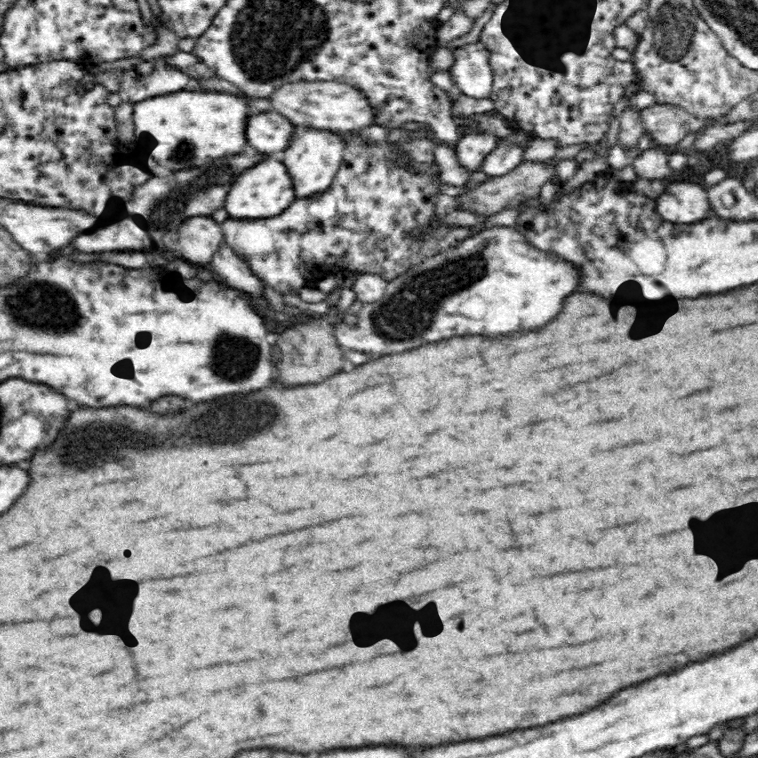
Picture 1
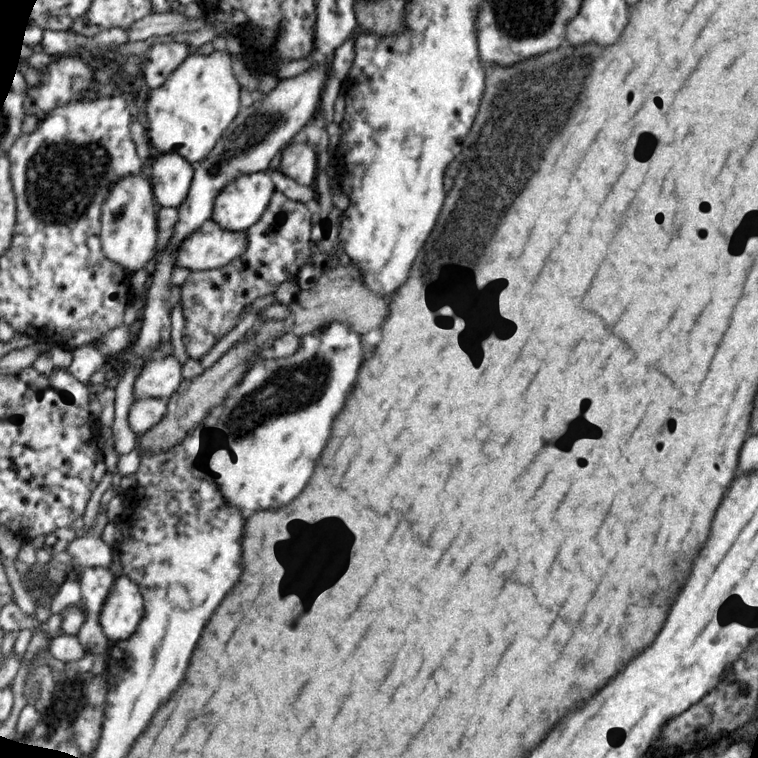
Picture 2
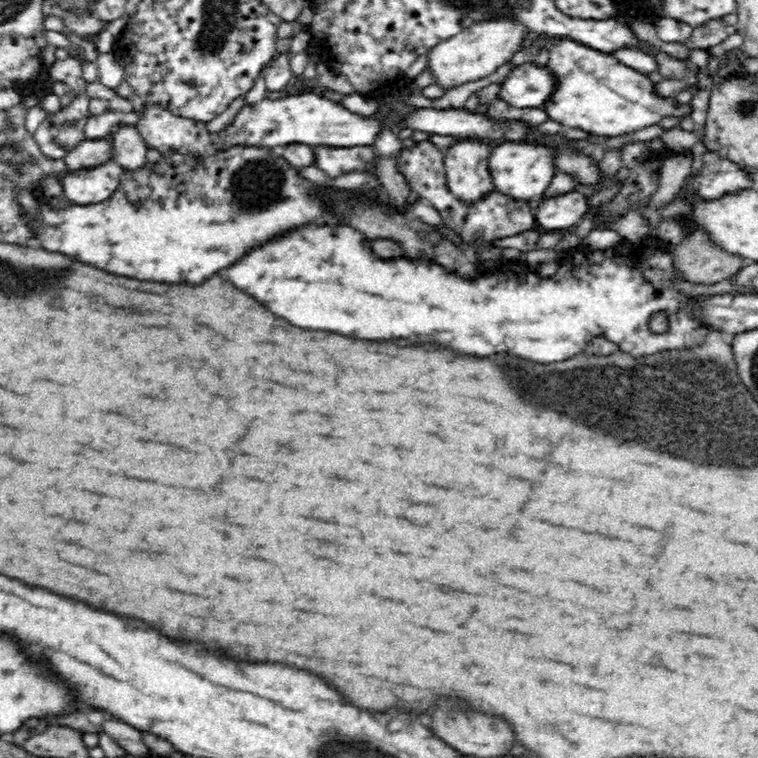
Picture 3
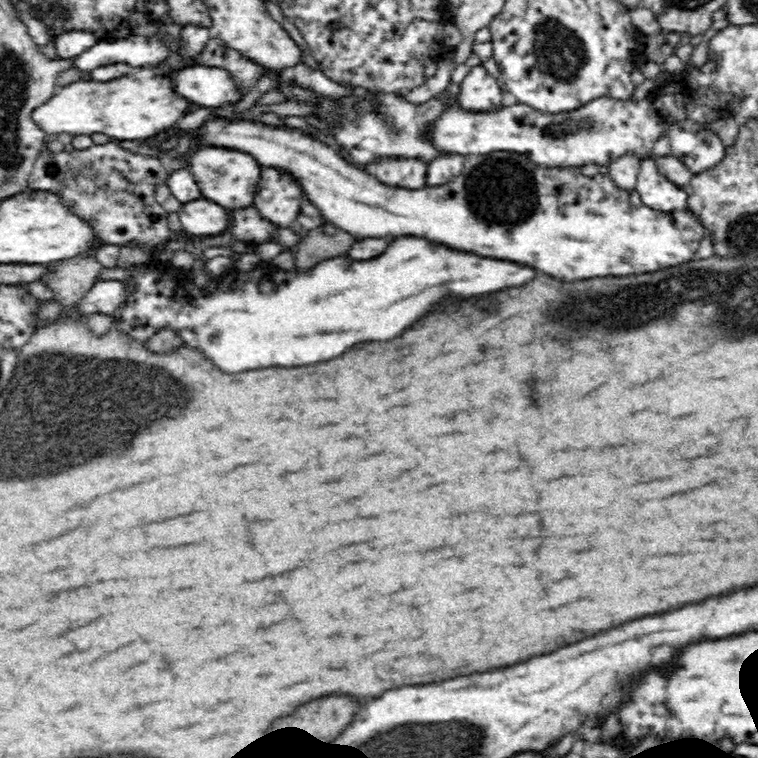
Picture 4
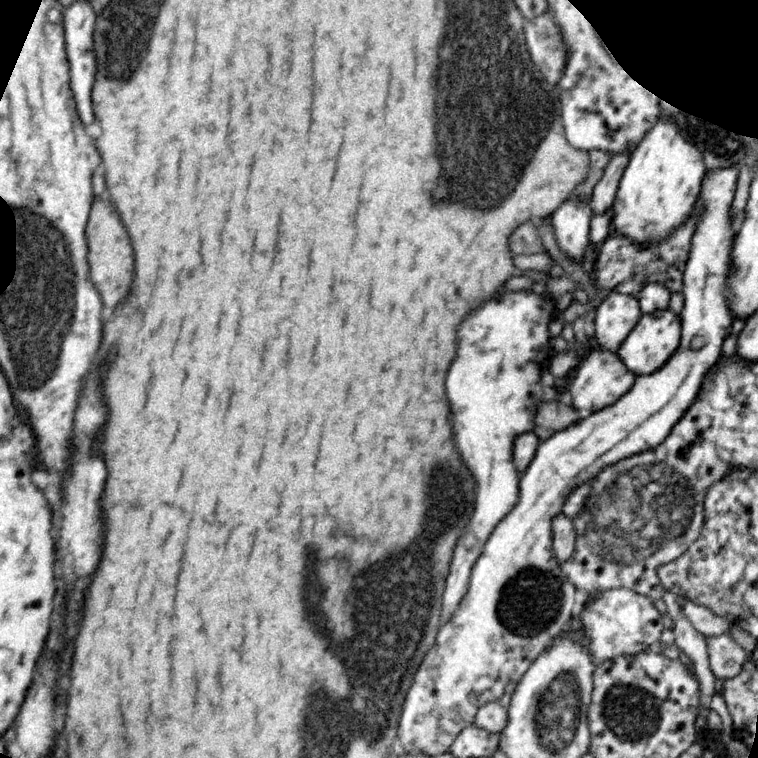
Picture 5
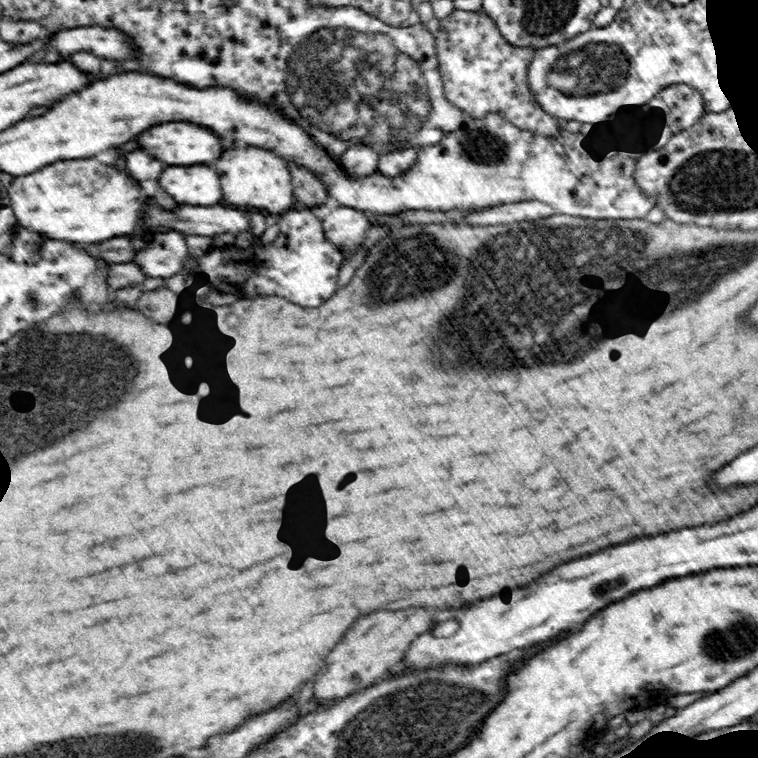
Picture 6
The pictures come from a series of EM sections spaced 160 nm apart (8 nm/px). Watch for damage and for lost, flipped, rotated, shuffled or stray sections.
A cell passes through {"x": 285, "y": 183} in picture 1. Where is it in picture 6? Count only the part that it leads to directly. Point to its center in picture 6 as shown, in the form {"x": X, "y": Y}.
{"x": 176, "y": 143}

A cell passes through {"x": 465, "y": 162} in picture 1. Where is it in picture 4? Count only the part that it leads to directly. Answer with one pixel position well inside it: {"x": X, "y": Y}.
{"x": 397, "y": 172}

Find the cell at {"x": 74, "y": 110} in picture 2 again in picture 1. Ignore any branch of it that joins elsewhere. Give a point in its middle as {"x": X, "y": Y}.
{"x": 283, "y": 29}

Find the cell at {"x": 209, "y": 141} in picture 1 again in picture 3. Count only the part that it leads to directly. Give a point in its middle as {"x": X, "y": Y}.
{"x": 593, "y": 93}

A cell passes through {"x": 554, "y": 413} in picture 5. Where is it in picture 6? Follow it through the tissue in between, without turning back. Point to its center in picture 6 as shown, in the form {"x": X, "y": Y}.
{"x": 308, "y": 187}

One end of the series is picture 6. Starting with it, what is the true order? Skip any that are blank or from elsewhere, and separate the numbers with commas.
6, 5, 4, 3, 2, 1

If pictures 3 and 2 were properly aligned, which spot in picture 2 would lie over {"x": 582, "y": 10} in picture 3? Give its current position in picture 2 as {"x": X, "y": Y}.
{"x": 111, "y": 81}

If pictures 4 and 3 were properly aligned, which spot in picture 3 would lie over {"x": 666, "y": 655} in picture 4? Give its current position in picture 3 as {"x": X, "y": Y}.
{"x": 94, "y": 647}

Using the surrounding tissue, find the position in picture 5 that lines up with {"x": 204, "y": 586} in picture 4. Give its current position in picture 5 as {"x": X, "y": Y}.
{"x": 269, "y": 179}

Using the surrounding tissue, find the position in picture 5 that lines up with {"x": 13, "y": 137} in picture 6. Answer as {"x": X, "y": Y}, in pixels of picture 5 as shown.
{"x": 739, "y": 180}

